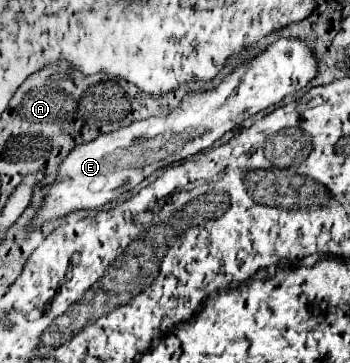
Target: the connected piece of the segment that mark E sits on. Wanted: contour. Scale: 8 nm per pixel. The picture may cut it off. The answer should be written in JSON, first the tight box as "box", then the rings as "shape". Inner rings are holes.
{"box":[32,38,316,228],"shape":[[[280,38],[254,60],[238,66],[210,92],[188,94],[166,118],[146,118],[92,142],[74,146],[58,166],[54,184],[44,190],[42,204],[32,220],[32,228],[68,216],[78,210],[98,210],[122,194],[134,190],[154,170],[176,164],[192,154],[210,148],[226,132],[246,118],[278,104],[286,94],[302,90],[316,76],[314,52],[300,40]]]}

